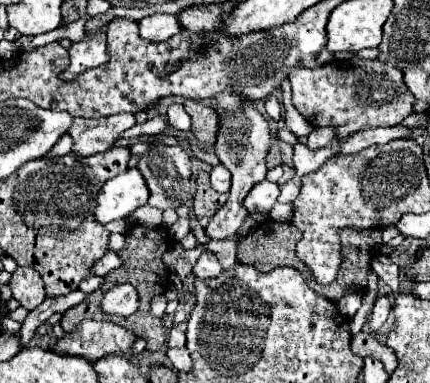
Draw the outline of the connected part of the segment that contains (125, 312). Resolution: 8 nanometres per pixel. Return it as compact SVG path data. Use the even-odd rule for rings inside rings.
M116 285L102 299L102 311L128 317L138 309L138 295L132 285Z

